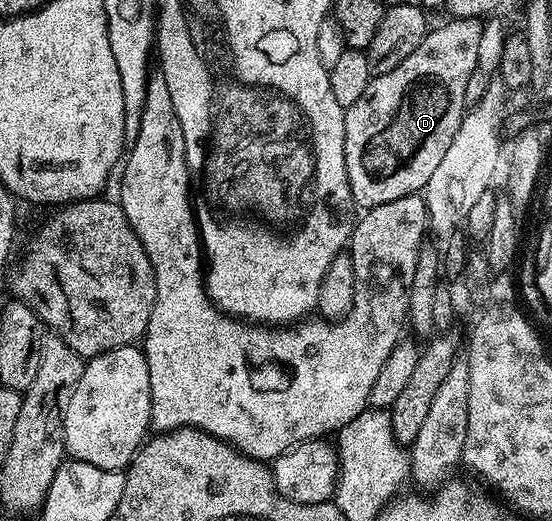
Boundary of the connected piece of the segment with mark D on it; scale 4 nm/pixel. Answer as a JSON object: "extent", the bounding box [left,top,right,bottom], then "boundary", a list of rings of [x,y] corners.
{"extent":[345,18,482,210],"boundary":[[[449,18],[446,21],[438,28],[430,27],[423,42],[419,42],[414,52],[407,54],[407,58],[403,58],[395,70],[374,75],[367,90],[363,90],[354,104],[345,109],[347,178],[354,205],[358,209],[368,210],[383,202],[395,202],[395,198],[418,195],[427,182],[431,182],[431,174],[435,174],[443,154],[447,154],[455,138],[455,130],[459,130],[459,122],[467,111],[464,100],[466,83],[471,72],[477,68],[482,21],[477,18]]]}

